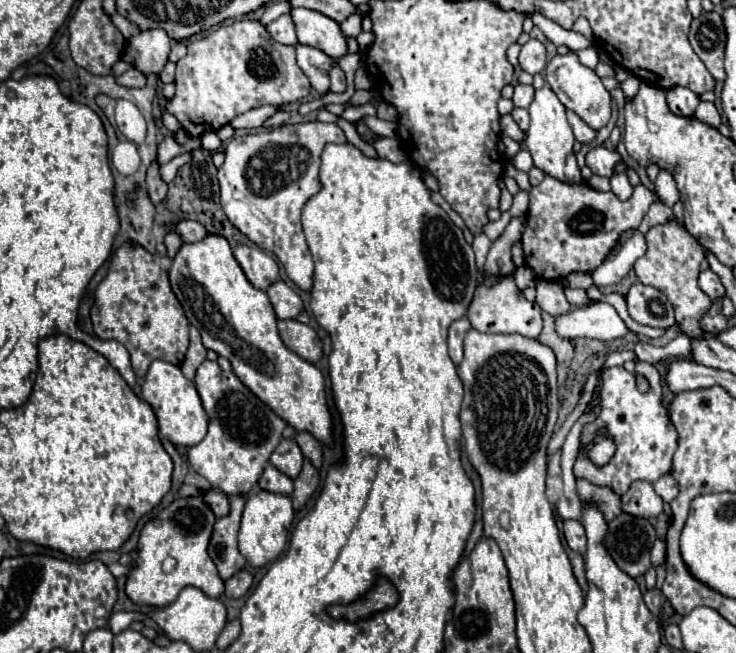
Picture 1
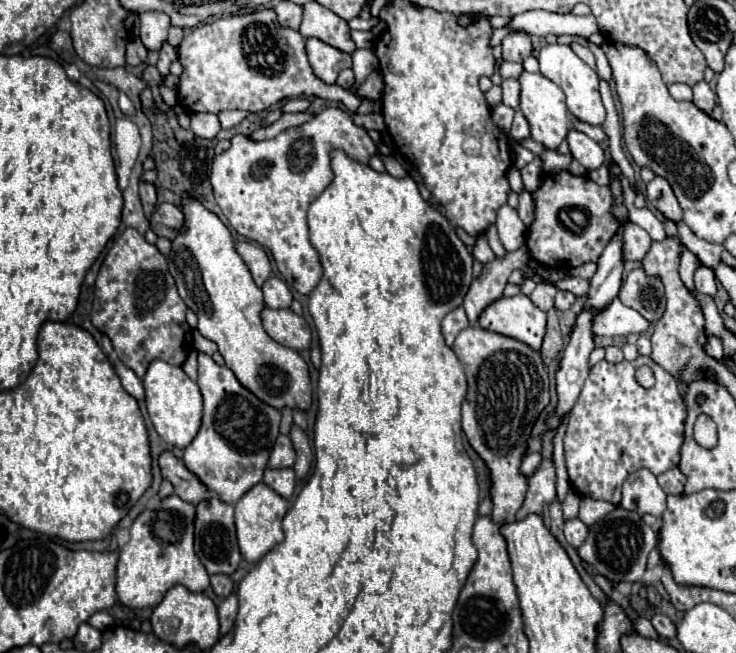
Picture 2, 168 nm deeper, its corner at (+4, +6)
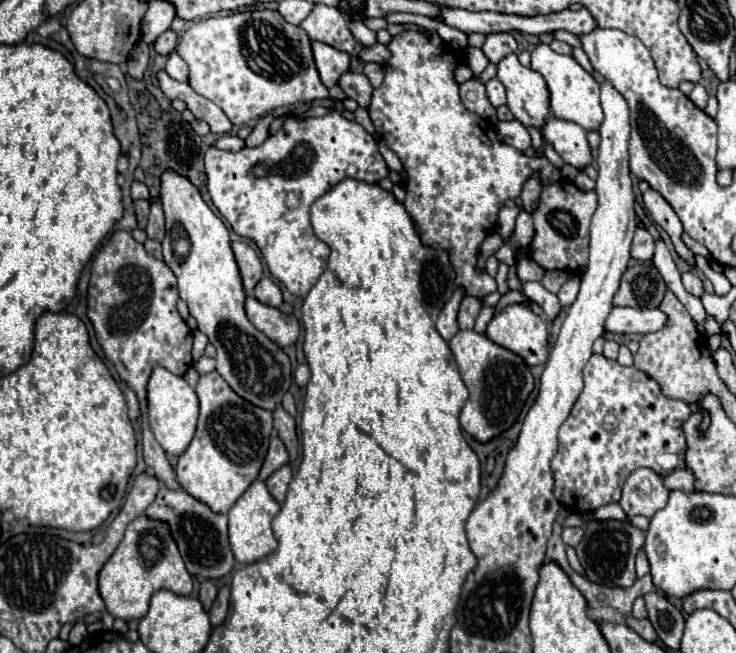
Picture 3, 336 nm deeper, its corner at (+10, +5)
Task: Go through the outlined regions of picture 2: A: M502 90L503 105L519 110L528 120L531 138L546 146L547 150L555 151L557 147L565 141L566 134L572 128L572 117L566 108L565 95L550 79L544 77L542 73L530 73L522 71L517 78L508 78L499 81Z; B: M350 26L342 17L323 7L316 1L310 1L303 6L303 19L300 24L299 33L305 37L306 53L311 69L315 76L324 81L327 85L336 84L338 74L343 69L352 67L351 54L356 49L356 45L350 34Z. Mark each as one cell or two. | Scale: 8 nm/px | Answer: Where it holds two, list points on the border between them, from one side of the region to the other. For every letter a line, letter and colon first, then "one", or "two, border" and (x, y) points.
A: two, border (517, 78), (519, 83), (519, 109)
B: two, border (307, 39), (309, 37), (319, 38), (350, 54)

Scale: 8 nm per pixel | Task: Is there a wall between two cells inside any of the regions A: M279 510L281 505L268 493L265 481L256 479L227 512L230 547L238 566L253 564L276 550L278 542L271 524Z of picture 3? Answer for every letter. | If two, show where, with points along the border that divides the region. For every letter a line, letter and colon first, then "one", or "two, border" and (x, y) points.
A: one

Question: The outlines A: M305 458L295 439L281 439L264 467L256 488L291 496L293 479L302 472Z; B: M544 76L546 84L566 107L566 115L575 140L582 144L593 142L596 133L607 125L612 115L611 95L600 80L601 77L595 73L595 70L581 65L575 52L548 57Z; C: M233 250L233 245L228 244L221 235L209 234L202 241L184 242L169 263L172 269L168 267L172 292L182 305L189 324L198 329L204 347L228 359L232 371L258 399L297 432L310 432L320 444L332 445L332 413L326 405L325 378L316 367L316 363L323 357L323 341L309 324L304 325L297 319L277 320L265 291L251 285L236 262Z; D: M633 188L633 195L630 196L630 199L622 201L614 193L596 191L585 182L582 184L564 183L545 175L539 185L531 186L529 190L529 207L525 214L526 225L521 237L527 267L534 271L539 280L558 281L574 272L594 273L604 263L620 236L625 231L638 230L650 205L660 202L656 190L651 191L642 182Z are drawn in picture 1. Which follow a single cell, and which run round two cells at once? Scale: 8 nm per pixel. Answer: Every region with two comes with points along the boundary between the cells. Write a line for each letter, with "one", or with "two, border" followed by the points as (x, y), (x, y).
A: two, border (269, 462), (281, 471), (292, 480)
B: two, border (567, 110), (573, 110), (597, 131)
C: two, border (277, 320), (277, 333), (281, 340), (297, 354), (315, 364)
D: one

